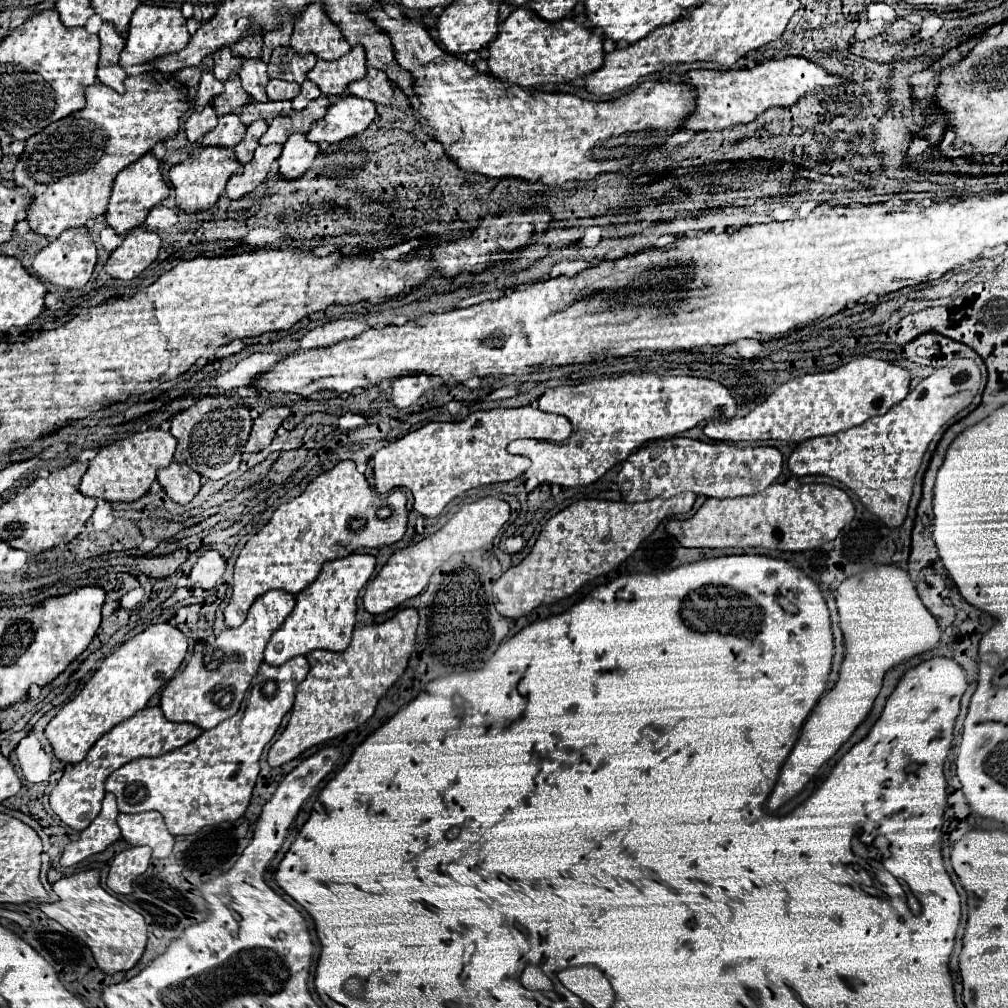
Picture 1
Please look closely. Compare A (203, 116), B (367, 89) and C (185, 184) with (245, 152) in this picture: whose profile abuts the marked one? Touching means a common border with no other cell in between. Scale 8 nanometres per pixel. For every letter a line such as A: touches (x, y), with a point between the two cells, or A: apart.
A: apart
B: apart
C: touches (235, 158)

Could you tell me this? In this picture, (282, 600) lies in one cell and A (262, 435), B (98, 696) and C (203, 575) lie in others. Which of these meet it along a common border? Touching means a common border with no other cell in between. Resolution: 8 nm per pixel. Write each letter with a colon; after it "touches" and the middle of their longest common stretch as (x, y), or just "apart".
A: apart
B: touches (169, 680)
C: apart

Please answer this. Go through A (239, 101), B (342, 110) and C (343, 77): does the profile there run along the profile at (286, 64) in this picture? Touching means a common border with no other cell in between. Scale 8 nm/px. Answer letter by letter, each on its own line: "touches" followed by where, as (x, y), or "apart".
A: apart
B: apart
C: touches (312, 68)

